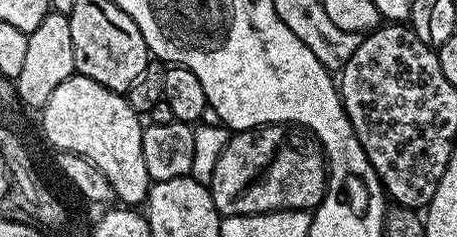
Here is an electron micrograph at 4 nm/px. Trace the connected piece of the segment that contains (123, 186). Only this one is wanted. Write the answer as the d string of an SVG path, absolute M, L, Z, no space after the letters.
M72 75L65 79L65 83L61 83L61 87L57 87L57 91L53 91L53 95L49 95L47 104L41 110L41 116L43 133L55 151L76 153L89 159L103 172L105 179L109 179L116 198L124 206L139 207L146 202L153 182L149 171L145 171L145 155L141 155L141 139L145 125L144 122L139 122L142 121L140 114L136 113L123 93L115 93L88 77Z

